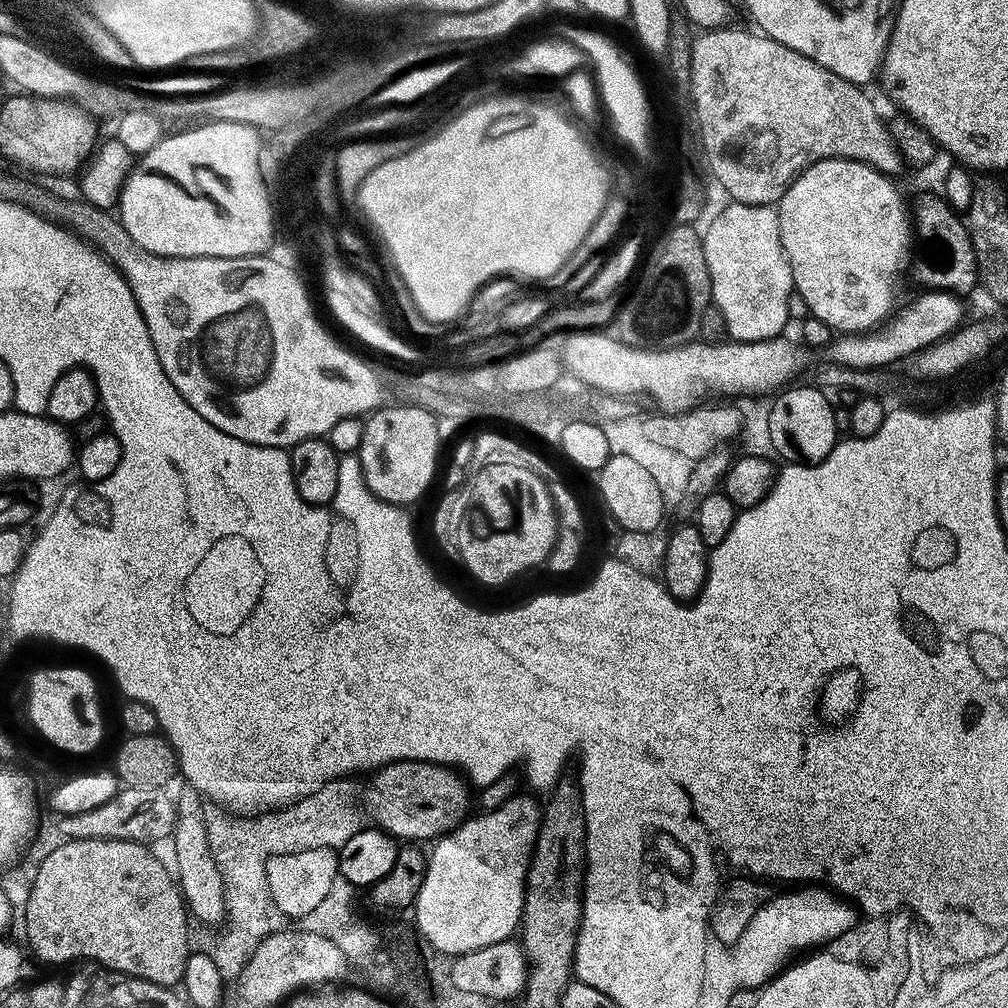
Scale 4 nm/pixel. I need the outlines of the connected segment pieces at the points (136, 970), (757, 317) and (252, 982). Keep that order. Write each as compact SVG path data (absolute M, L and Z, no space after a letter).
M76 839L76 840L67 840L57 843L57 847L52 849L42 860L40 866L35 867L34 880L31 886L31 892L29 894L28 902L22 906L22 912L24 912L24 932L28 940L28 944L31 950L34 952L35 956L48 963L48 964L64 964L66 962L91 962L97 963L100 966L108 968L114 972L120 972L125 976L131 978L140 979L144 981L154 982L155 984L160 984L164 987L175 987L179 985L184 978L186 962L188 961L189 956L192 953L192 946L190 946L190 928L188 926L188 920L190 921L190 913L187 909L187 903L182 897L180 888L178 887L177 879L173 876L171 869L168 869L160 862L159 858L153 853L155 852L149 845L144 845L136 842L126 842L122 839Z
M729 203L729 208L724 208L712 220L712 225L708 228L708 233L703 233L704 253L706 254L706 266L710 270L710 278L712 279L712 299L715 307L722 310L722 314L726 318L726 326L728 327L728 336L733 341L744 341L746 343L756 343L759 340L774 339L785 331L783 329L790 324L790 317L787 310L790 292L792 291L792 271L788 265L788 259L784 253L782 246L782 238L780 237L780 213L775 207L766 204L737 204Z
M285 928L267 936L255 948L254 954L237 977L236 986L248 1003L254 1006L272 1006L280 1001L283 1003L301 991L345 981L342 979L347 972L350 972L347 958L334 942L303 928Z

